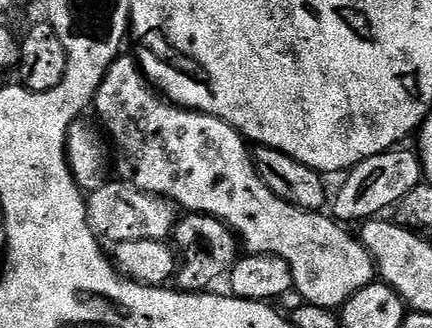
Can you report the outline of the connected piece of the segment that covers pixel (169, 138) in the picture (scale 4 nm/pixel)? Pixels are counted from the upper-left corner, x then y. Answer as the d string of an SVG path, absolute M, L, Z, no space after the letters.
M121 53L104 74L94 100L95 111L95 118L106 132L114 152L114 171L120 174L117 176L123 182L150 195L170 199L185 212L218 217L235 232L249 256L277 255L282 258L290 265L294 289L302 293L305 303L339 309L350 297L354 297L354 293L358 293L358 289L366 289L366 285L377 278L375 261L359 238L348 232L351 230L347 226L341 225L331 214L298 209L270 193L266 181L262 181L256 172L252 152L244 136L218 117L205 115L203 111L189 111L187 107L168 102L144 78L140 64L131 54Z

